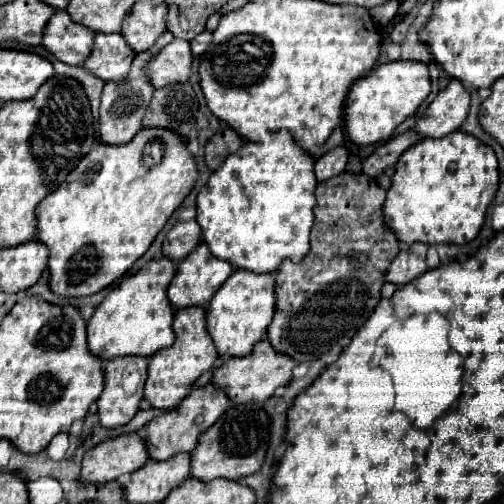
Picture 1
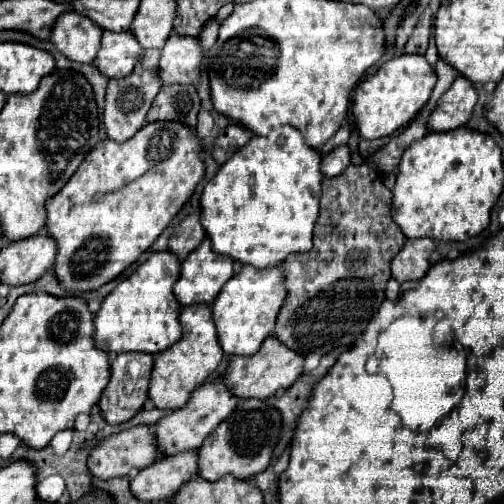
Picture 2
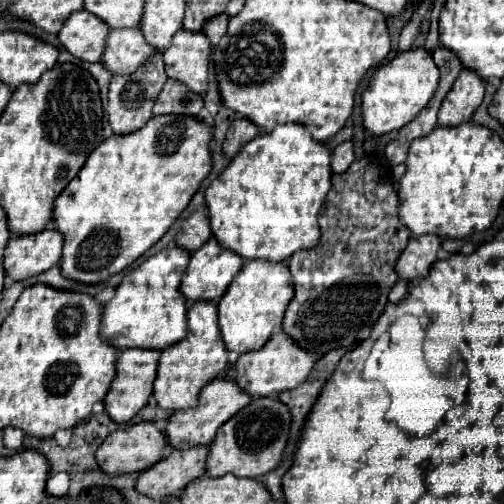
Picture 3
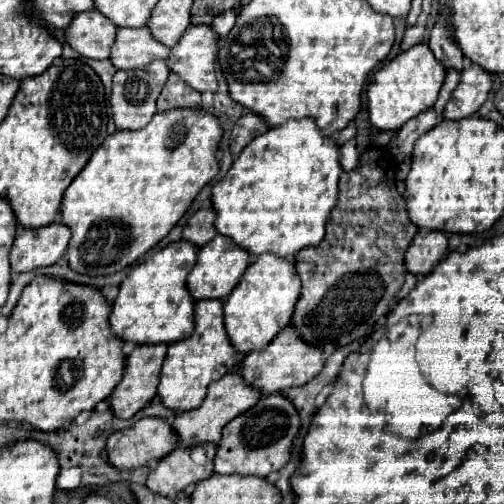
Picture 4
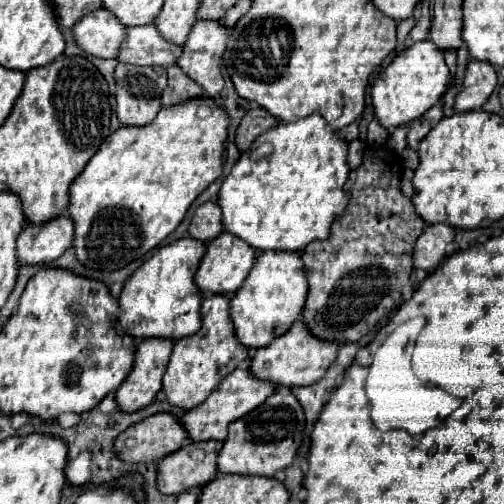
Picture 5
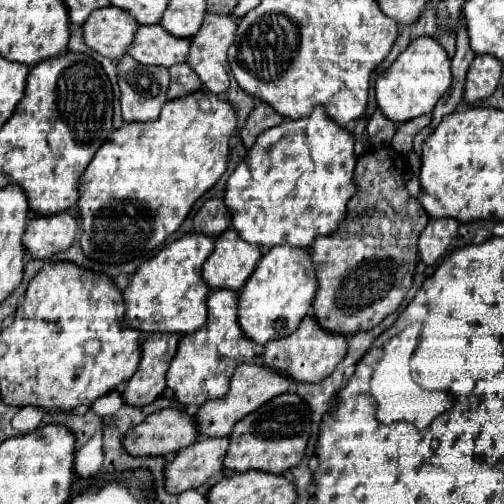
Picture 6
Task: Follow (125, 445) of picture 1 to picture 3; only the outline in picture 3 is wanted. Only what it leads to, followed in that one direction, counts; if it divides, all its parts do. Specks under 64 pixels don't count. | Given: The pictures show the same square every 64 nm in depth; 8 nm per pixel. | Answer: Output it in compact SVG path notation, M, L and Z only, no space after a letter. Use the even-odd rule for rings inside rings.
M138 422L138 424L132 424L130 428L108 434L106 440L102 442L100 452L96 452L96 460L100 460L100 468L104 468L104 472L126 474L136 470L148 470L168 452L170 452L170 444L164 432L154 422Z

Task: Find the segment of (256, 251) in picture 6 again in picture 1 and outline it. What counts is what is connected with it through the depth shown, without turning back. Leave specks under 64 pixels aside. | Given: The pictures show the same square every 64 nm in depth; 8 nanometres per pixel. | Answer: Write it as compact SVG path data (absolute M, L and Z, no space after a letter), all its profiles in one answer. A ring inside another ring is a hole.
M202 242L178 264L178 272L168 288L168 298L176 308L206 308L208 300L216 294L216 288L220 288L230 274L232 266L228 260L216 260Z

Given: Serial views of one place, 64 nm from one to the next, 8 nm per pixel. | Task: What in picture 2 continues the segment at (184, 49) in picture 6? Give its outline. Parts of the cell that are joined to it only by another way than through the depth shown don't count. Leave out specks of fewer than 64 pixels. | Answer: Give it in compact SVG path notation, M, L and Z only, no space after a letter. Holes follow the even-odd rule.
M106 30L102 36L100 52L96 54L96 60L92 64L108 78L124 78L132 74L134 64L138 62L142 52L144 48L130 30L124 32Z

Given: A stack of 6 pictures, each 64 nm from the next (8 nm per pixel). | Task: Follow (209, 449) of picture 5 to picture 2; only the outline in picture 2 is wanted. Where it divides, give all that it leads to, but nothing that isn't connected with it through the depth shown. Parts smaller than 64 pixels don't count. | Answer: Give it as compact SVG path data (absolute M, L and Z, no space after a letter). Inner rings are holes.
M194 450L158 458L130 480L130 490L136 498L160 502L170 500L176 490L192 478L198 478L198 454Z

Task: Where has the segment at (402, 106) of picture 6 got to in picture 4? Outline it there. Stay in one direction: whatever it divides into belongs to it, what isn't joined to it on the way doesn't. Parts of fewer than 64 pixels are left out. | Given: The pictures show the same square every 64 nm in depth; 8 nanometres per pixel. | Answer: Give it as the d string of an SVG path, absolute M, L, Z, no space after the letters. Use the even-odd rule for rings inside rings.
M416 44L400 52L394 60L390 60L374 74L374 80L368 86L366 96L372 126L380 130L398 130L414 116L426 112L438 100L438 92L444 84L444 78L446 78L444 64L436 60L428 44Z

